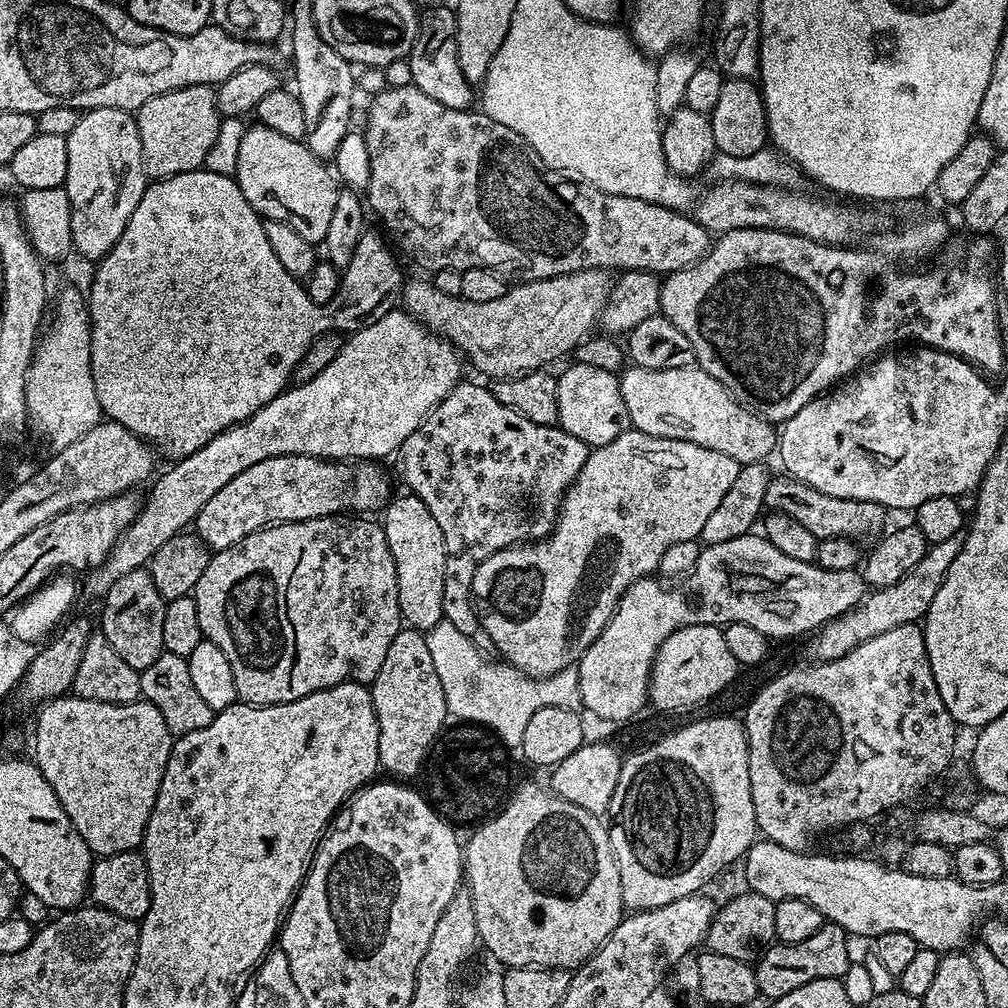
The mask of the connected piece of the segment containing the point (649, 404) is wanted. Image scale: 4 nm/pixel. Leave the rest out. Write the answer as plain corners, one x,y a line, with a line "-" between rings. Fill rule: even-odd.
628,366
619,373
619,378
622,398
626,398
630,424
637,432
654,434
658,438
678,438
694,442
698,446
706,446
706,450
718,450
721,454
730,454
730,458
734,458
742,466
767,461
767,456
777,451
777,429
765,420
759,411
741,402
728,391
726,386
722,386
722,382
718,382
718,378
710,378
710,374
706,374
706,370
702,370
699,366
678,370
646,370

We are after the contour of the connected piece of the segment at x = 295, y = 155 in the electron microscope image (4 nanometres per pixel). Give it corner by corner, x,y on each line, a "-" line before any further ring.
259,122
253,125
245,127
242,146
238,148
234,177
237,186
246,194
246,202
265,221
286,222
306,242
319,245
326,238
338,202
338,180
333,169
317,158
304,140
286,138
286,134
278,134
278,130
270,130

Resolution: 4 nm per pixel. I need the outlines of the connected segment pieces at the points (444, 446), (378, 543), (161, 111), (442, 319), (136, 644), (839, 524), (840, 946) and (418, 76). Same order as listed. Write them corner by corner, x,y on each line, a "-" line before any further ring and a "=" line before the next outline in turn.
461,382
454,386
454,390
450,390
450,394
446,394
446,398
442,398
442,402
438,402
436,409
420,423
418,430
414,430
414,434
410,434
410,438
406,438
406,442
402,442
402,446
394,453
396,472
400,475
401,482
408,487
405,489
422,502
426,502
430,514
434,514
434,522
438,522
438,526
442,530
442,538
446,546
446,570
444,571
444,585
442,586
444,619
454,622
454,627
461,634
466,634
466,638
470,638
470,642
474,642
474,646
480,652
491,653
493,646
490,634
486,634
486,630
480,624
480,618
476,615
472,599
472,579
478,570
478,566
482,562
486,562
486,558
490,558
490,554
501,552
502,549
510,548
513,544
535,542
552,535
552,527
555,526
556,517
560,514
560,501
564,499
564,494
568,491
569,486
578,478
589,451
588,444
574,438
574,434
566,434
558,426
535,424
530,422
530,418
522,418
522,414
510,410
510,406
502,406
502,402
498,402
498,398
494,398
491,387
484,385
483,388
480,384
=
333,514
260,528
254,534
242,538
242,542
234,542
234,546
213,551
209,555
206,570
202,570
202,578
198,578
196,583
194,599
198,606
200,635
203,639
214,642
214,646
218,646
222,654
226,654
226,659
230,661
230,670
234,670
237,697
245,704
294,702
298,698
306,698
311,692
349,682
371,685
378,670
382,670
382,661
386,659
386,650
390,650
390,642
394,642
402,627
394,554
390,554
390,542
386,542
383,527
377,521
375,524
372,518
341,519
339,515
=
206,84
186,86
182,90
158,94
150,98
150,102
142,102
142,106
136,109
134,115
138,126
138,138
142,138
144,175
153,181
165,180
174,174
201,171
206,162
206,154
210,154
210,146
214,146
214,138
218,138
218,126
222,119
216,108
216,88
=
595,268
545,280
520,282
509,287
508,292
495,302
470,302
463,296
442,294
442,290
438,290
431,279
409,279
402,289
402,308
431,332
449,340
463,359
467,363
469,360
482,375
488,376
487,378
511,378
547,369
552,366
548,364
554,363
559,356
564,356
567,352
568,355
575,353
576,347
597,327
608,295
612,293
614,280
608,276
611,275
605,269
=
147,567
135,568
128,574
122,574
114,586
102,598
104,609
100,612
99,631
114,646
114,654
126,662
135,672
142,673
150,662
159,658
164,651
162,642
162,618
166,601
158,594
152,575
=
773,475
768,481
765,509
786,514
794,518
794,522
802,522
802,526
806,526
806,530
810,530
817,541
847,536
850,540
860,542
863,541
863,536
879,537
885,531
886,509
882,505
850,498
830,498
830,494
822,494
822,490
814,490
814,486
806,486
790,475
779,475
=
825,922
818,934
810,934
806,942
769,944
754,964
760,996
771,1002
790,994
790,990
798,990
798,986
806,986
806,982
814,982
818,978
834,980
844,977
850,965
848,940
850,941
849,933
844,931
841,924
=
432,6
421,15
420,29
412,51
406,57
407,64
412,75
411,83
422,90
422,94
434,98
434,102
442,102
442,106
450,106
450,110
469,110
473,107
474,86
469,83
466,74
462,74
462,66
458,66
455,7

